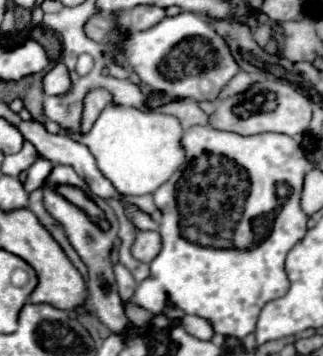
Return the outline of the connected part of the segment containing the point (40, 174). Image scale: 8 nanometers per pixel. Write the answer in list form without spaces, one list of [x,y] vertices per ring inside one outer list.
[[[38,156],[36,162],[20,174],[20,182],[22,182],[24,190],[26,192],[38,190],[42,186],[42,182],[46,182],[46,178],[48,178],[48,174],[50,174],[52,168],[54,168],[52,162],[46,162],[46,158]]]

